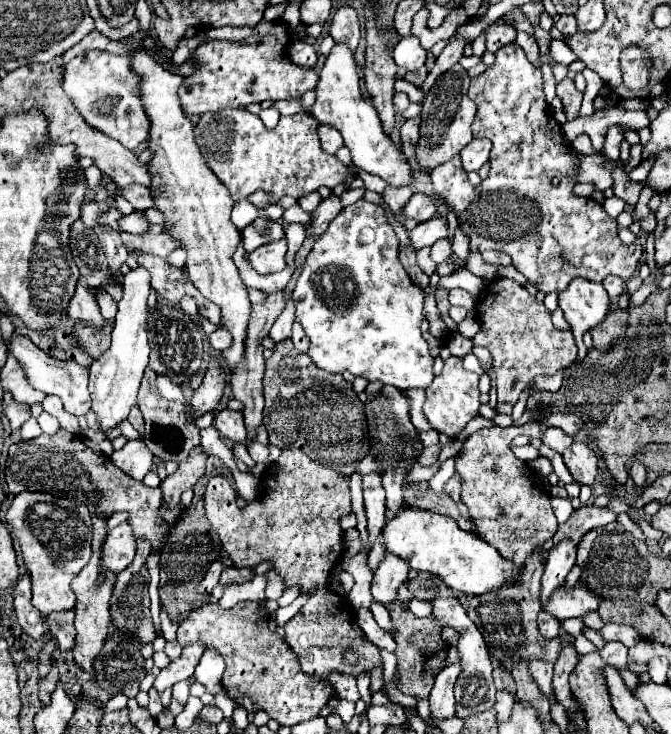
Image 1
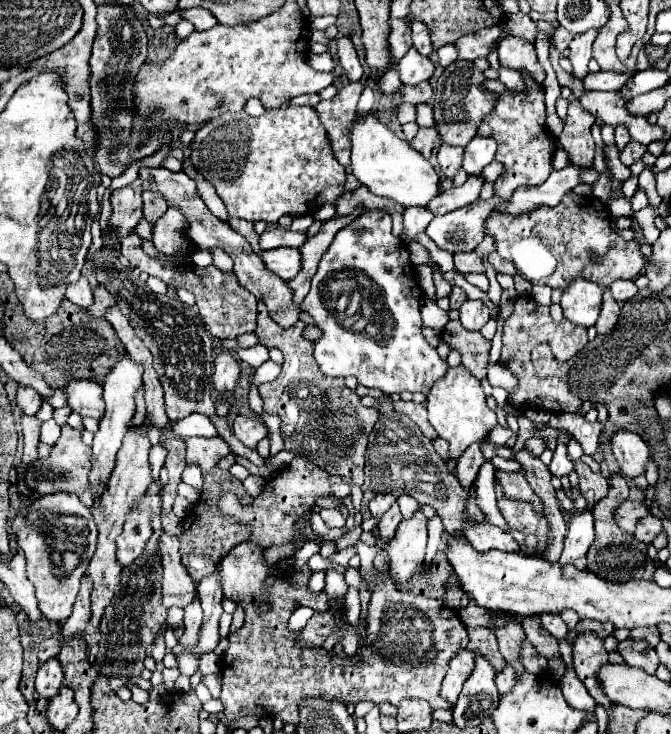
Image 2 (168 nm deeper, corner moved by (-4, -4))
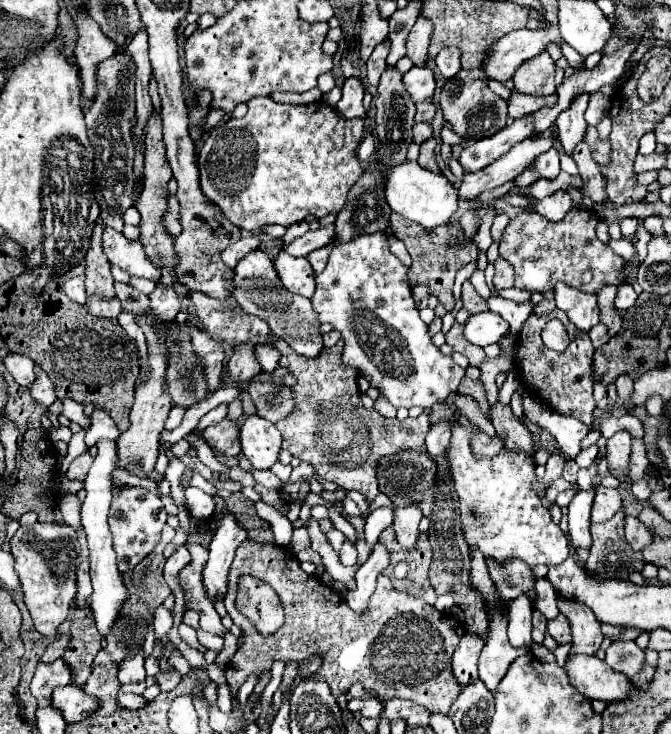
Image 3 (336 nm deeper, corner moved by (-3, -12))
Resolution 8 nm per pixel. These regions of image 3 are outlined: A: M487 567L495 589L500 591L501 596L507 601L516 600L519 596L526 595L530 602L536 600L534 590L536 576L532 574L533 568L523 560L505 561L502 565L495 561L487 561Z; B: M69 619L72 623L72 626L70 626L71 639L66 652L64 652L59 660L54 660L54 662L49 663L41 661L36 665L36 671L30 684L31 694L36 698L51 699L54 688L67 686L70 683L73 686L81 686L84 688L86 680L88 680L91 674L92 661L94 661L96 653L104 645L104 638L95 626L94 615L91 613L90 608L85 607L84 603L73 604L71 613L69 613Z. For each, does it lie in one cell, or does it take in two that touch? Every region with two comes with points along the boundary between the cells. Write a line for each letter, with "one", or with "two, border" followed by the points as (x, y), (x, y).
A: one
B: two, border (61, 658), (69, 668), (71, 682)

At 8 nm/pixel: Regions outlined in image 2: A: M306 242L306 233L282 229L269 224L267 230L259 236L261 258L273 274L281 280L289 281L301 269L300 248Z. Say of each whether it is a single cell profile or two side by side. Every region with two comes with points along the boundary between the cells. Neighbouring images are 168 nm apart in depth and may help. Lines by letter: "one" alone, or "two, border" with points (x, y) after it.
A: two, border (299, 249), (282, 246), (262, 251)

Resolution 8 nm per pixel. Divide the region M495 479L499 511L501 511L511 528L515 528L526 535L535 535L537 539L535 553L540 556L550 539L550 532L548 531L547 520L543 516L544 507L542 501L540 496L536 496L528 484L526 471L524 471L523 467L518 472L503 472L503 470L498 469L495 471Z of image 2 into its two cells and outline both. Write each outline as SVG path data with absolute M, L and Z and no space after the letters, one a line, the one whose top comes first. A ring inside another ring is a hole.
M523 467L518 472L503 472L498 469L495 471L495 479L496 485L502 488L505 498L510 498L513 501L525 501L533 507L534 512L543 513L544 507L540 496L536 496L528 484Z
M496 485L495 491L499 511L509 526L523 532L523 534L535 535L537 539L535 553L540 556L550 539L548 523L543 513L534 512L533 507L525 501L513 501L510 498L505 498L502 494L502 488L498 485Z

